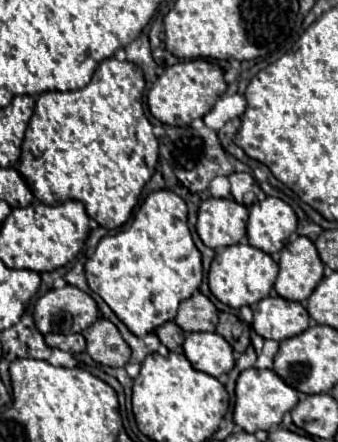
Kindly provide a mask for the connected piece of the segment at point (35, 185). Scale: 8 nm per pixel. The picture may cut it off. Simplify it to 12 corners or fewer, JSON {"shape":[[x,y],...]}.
{"shape":[[110,57],[36,99],[38,201],[128,221],[158,163],[142,69]]}

